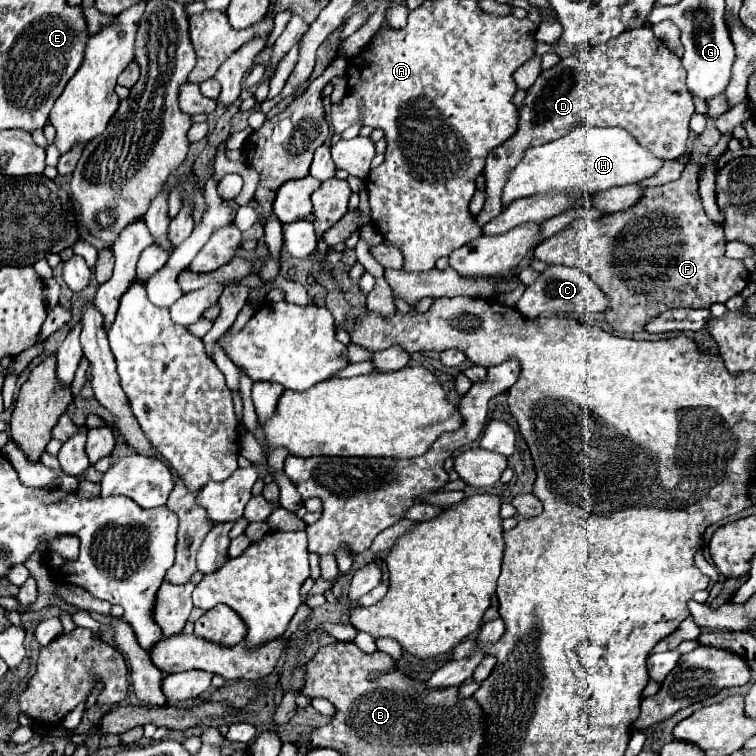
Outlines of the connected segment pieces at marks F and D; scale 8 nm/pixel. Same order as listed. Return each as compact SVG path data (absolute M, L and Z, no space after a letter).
M690 163L678 181L660 187L646 187L646 193L636 207L612 213L600 221L580 219L568 225L560 233L536 245L534 259L550 265L572 265L584 271L610 297L606 323L616 331L638 333L650 317L660 315L662 311L674 307L708 309L714 303L726 303L730 297L738 295L748 285L750 273L744 269L742 261L728 259L724 255L724 247L724 229L708 219L698 193L698 165Z
M640 27L608 43L582 49L578 55L562 59L556 67L542 71L520 107L518 131L486 159L486 201L476 215L476 223L484 227L502 213L502 189L508 173L522 161L526 149L560 139L582 123L590 127L622 127L662 161L678 159L686 149L688 123L694 115L694 99L684 81L686 71L682 71L680 57L674 55L650 27Z

